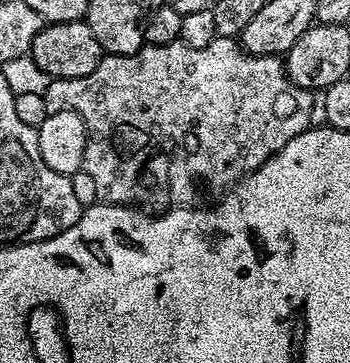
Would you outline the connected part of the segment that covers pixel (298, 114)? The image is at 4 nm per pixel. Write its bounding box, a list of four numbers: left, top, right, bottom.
[45,39,315,213]

